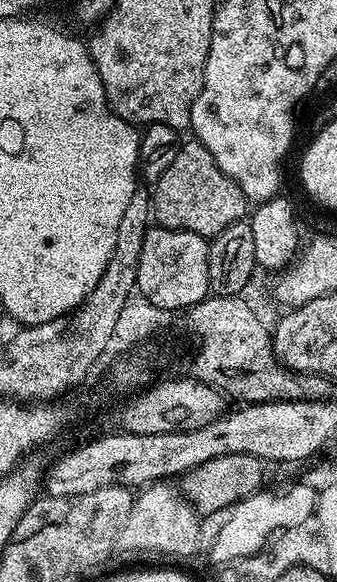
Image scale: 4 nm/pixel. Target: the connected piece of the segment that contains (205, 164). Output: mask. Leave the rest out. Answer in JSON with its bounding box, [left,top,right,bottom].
[150,141,250,237]

